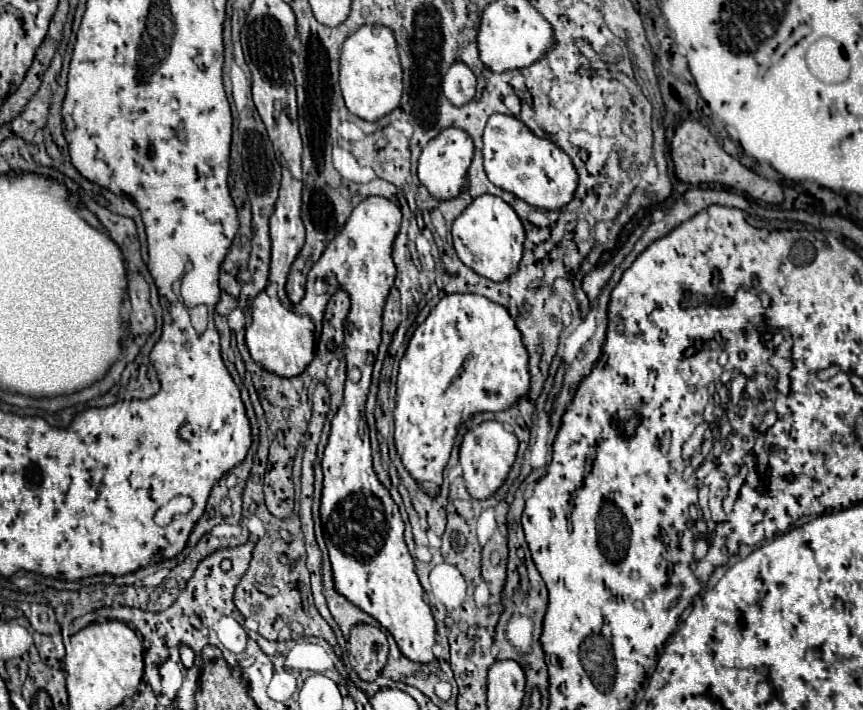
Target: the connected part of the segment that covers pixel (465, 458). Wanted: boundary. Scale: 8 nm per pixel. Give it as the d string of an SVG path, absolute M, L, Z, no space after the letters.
M482 422L480 426L470 428L464 434L460 446L460 464L464 468L466 488L472 494L472 498L486 500L504 484L516 460L516 452L518 452L518 438L498 422Z

